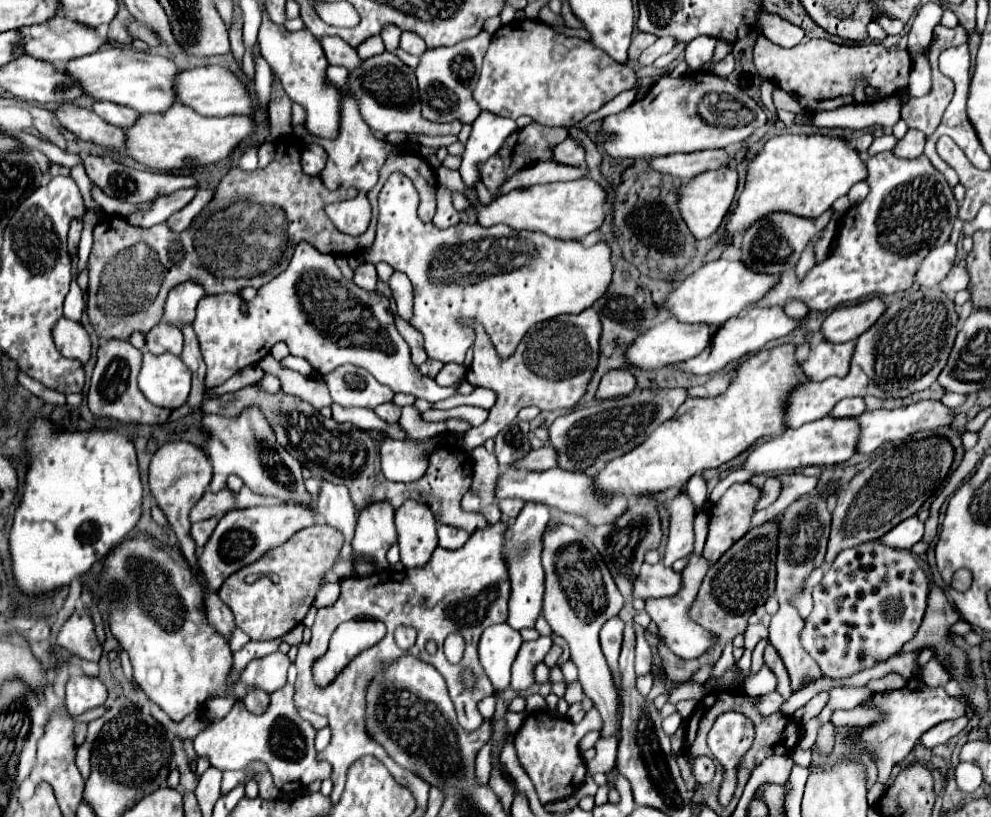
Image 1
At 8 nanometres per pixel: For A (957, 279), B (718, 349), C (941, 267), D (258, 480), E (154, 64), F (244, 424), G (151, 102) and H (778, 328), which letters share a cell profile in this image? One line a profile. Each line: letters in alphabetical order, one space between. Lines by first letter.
A
B H
C
D F
E G

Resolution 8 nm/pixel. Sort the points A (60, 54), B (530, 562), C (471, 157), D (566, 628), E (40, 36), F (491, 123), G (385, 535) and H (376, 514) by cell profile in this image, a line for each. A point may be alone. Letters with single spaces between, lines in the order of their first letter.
A E
B
C F
D
G H

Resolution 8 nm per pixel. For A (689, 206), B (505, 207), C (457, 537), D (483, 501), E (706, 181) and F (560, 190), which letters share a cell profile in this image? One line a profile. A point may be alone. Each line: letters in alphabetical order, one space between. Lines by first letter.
A E
B F
C
D

